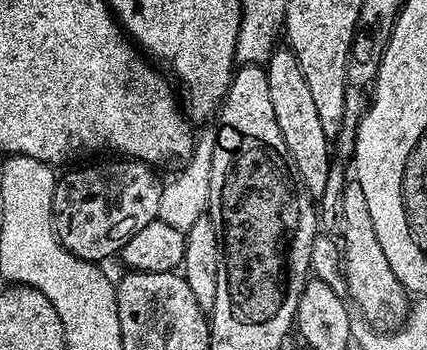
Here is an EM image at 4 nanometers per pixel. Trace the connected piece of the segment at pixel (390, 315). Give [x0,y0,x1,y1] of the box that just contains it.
[342,180,410,332]

